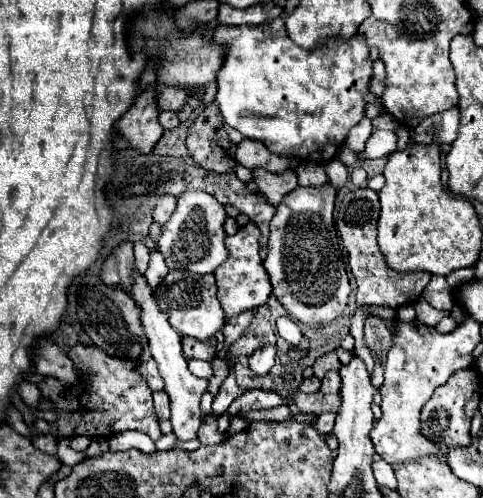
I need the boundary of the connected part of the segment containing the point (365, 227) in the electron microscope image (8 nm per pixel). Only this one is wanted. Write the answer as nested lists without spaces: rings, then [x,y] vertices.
[[[359,187],[347,193],[337,213],[337,227],[341,233],[343,245],[349,253],[349,267],[357,281],[357,311],[351,317],[351,335],[355,337],[355,355],[363,360],[369,373],[373,371],[374,361],[369,349],[363,347],[365,343],[363,325],[365,325],[365,319],[371,315],[365,307],[381,305],[381,307],[397,309],[397,307],[415,303],[431,279],[431,275],[427,273],[399,273],[387,267],[383,253],[379,251],[379,245],[377,245],[377,217],[379,217],[379,197],[369,187]]]

